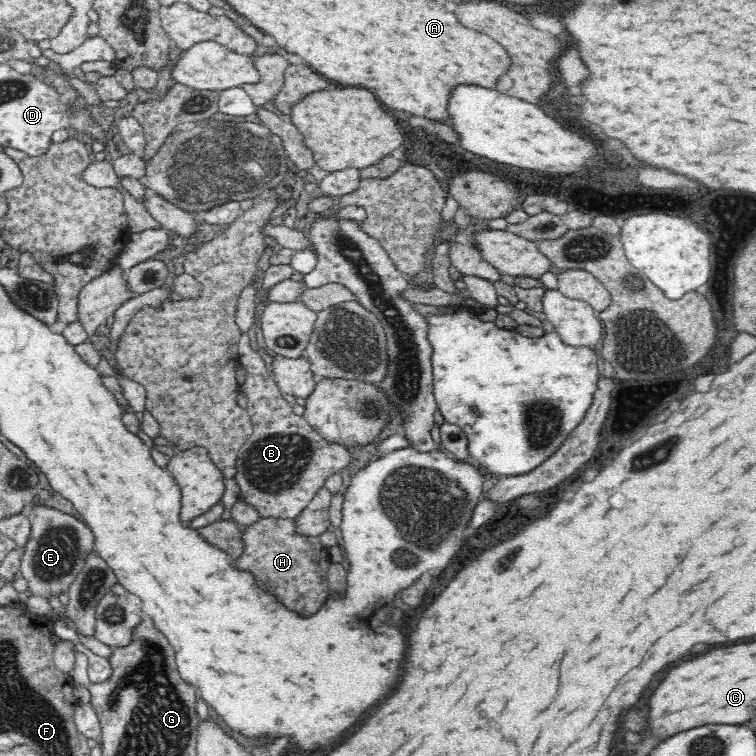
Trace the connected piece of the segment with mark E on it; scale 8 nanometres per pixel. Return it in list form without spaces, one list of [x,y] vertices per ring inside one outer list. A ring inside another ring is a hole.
[[[38,505],[27,517],[31,523],[30,536],[21,560],[22,577],[28,580],[28,590],[34,596],[50,596],[68,592],[70,585],[85,567],[89,556],[95,554],[95,536],[90,526],[56,508]]]

